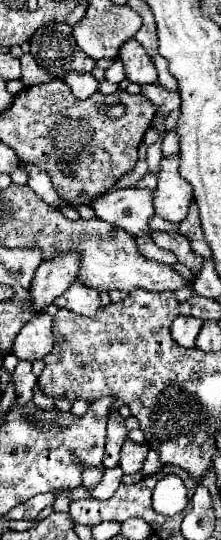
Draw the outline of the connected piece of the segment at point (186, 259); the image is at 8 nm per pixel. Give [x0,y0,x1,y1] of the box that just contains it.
[150,232,204,278]

